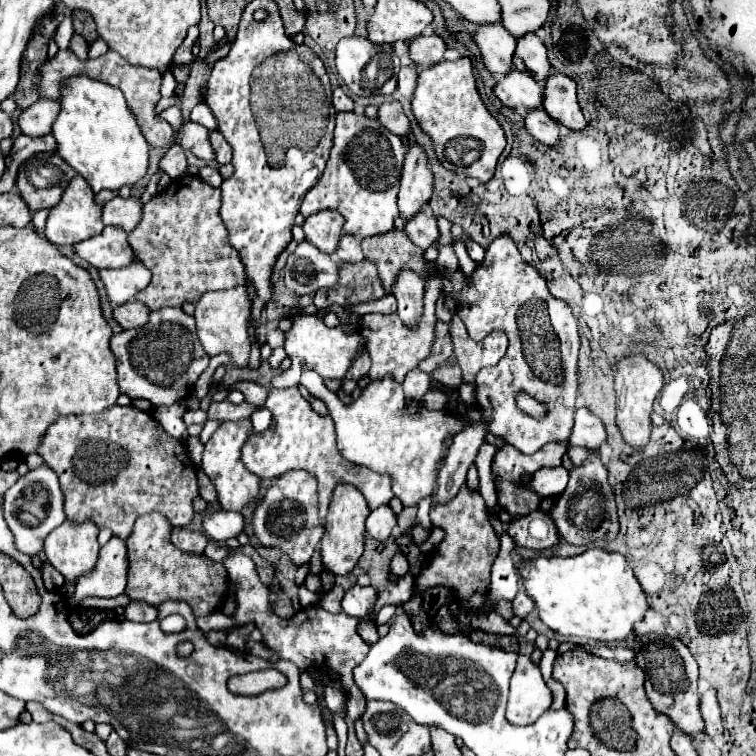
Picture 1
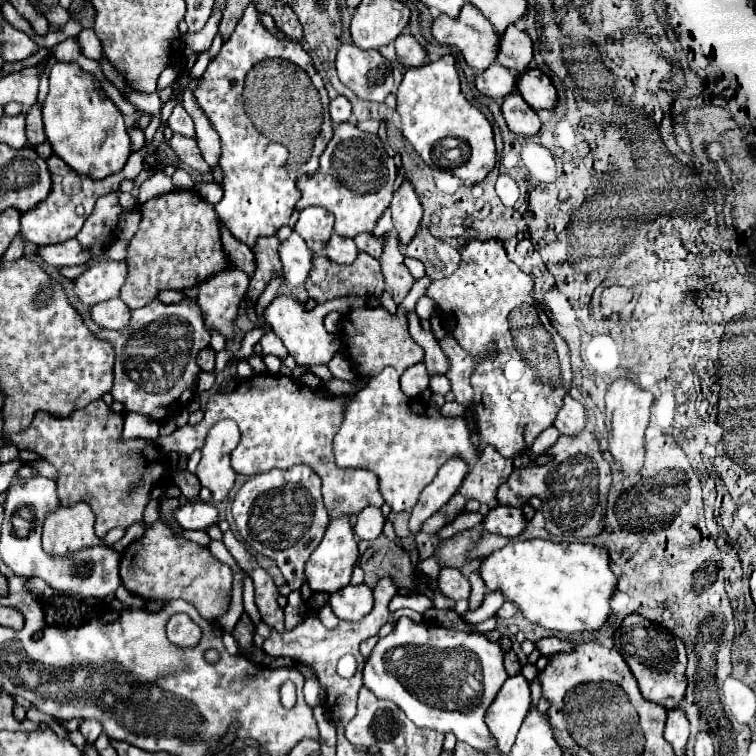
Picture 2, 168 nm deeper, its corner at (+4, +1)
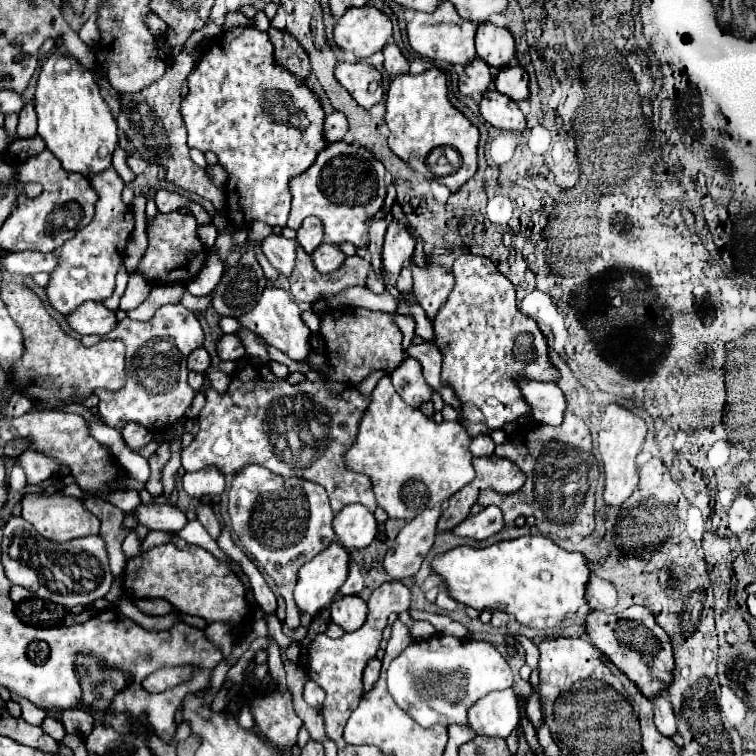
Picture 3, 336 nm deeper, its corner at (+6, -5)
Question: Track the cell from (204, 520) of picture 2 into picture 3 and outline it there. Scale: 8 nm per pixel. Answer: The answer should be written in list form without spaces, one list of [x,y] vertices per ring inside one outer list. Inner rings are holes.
[[[140,504],[132,510],[138,524],[146,526],[148,530],[166,530],[166,532],[180,532],[188,522],[184,512],[170,504]]]

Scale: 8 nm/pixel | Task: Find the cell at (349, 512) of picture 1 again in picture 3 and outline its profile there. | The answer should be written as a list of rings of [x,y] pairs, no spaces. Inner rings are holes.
[[[332,544],[326,552],[320,552],[300,568],[294,590],[294,600],[300,612],[314,616],[332,604],[338,588],[348,578],[348,560],[348,552],[342,544]]]

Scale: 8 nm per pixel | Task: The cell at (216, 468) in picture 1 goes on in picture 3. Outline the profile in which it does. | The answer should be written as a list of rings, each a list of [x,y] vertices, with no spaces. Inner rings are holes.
[[[204,468],[198,472],[186,472],[182,476],[182,486],[190,496],[202,498],[212,494],[222,494],[226,480],[222,472],[218,472],[218,468]]]

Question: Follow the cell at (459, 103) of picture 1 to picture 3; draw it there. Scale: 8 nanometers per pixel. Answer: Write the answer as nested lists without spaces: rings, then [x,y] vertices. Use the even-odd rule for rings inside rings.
[[[432,68],[418,76],[412,74],[400,74],[390,82],[390,88],[386,92],[386,126],[390,130],[388,146],[390,150],[402,158],[406,164],[410,164],[416,172],[424,174],[428,180],[440,180],[444,184],[444,178],[432,176],[432,172],[426,168],[424,160],[432,148],[438,146],[452,146],[462,156],[462,166],[454,172],[454,188],[450,192],[456,192],[466,180],[470,180],[478,168],[478,140],[480,132],[476,126],[470,124],[470,120],[458,112],[446,96],[446,78],[440,70]]]

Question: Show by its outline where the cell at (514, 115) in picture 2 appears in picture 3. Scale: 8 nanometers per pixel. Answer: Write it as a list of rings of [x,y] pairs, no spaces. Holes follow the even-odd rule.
[[[490,86],[478,104],[482,118],[492,124],[494,128],[508,130],[508,132],[524,132],[526,118],[518,110],[516,102],[508,96],[502,96],[494,86]]]

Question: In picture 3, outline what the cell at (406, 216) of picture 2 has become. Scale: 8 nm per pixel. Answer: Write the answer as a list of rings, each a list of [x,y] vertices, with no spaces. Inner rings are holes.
[[[394,220],[388,226],[384,246],[382,246],[382,270],[386,274],[400,274],[404,264],[414,254],[414,244],[416,242],[412,234],[398,220]]]

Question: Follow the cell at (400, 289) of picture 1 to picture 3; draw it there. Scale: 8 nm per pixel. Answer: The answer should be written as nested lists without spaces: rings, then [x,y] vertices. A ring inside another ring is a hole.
[[[372,218],[368,222],[368,238],[370,238],[370,254],[372,254],[372,262],[374,262],[374,270],[376,274],[382,278],[382,262],[380,262],[380,256],[382,256],[382,240],[384,240],[384,234],[386,234],[386,226],[388,222],[386,220],[380,220],[380,218]]]

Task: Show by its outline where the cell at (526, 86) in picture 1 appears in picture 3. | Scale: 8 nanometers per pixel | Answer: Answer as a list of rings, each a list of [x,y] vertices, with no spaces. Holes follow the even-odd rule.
[[[478,56],[464,66],[464,74],[460,74],[458,88],[464,96],[482,94],[492,84],[494,76],[490,72],[490,66],[486,66],[484,60],[478,60]]]

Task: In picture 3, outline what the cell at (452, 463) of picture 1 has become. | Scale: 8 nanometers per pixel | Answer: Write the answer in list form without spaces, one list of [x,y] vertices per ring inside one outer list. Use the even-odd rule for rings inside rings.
[[[426,508],[398,532],[392,548],[384,556],[384,572],[392,580],[412,578],[418,572],[434,544],[440,512],[440,508]]]

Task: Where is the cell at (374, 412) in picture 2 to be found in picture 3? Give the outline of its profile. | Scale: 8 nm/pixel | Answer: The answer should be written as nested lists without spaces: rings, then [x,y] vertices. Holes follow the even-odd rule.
[[[384,376],[372,392],[372,402],[360,422],[356,444],[346,452],[346,464],[350,464],[350,470],[354,470],[354,472],[362,472],[362,474],[370,476],[374,494],[376,494],[376,502],[390,518],[412,520],[422,512],[422,508],[440,506],[452,494],[456,494],[460,488],[464,488],[466,484],[470,484],[474,480],[472,454],[468,450],[470,440],[472,438],[468,436],[468,432],[462,424],[458,424],[458,422],[436,424],[432,418],[426,418],[420,410],[410,408],[394,392],[390,378]]]

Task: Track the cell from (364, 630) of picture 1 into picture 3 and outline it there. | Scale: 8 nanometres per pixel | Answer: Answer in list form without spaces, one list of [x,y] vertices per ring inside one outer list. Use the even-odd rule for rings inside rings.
[[[378,658],[370,660],[370,664],[366,666],[366,672],[364,672],[364,690],[366,690],[366,692],[368,692],[368,690],[374,686],[374,682],[378,680],[380,666],[382,666],[382,662],[380,662]]]

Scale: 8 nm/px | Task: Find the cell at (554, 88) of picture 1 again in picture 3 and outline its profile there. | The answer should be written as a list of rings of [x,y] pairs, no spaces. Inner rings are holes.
[[[504,66],[494,76],[494,88],[512,100],[526,100],[528,74],[522,66]]]

